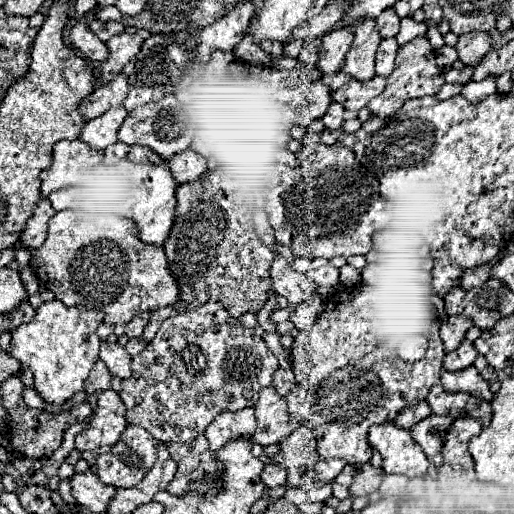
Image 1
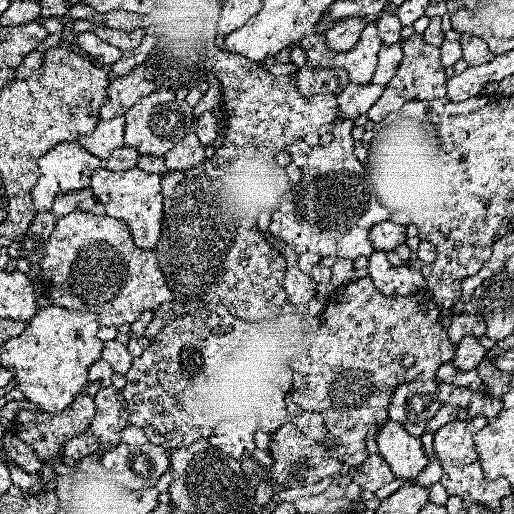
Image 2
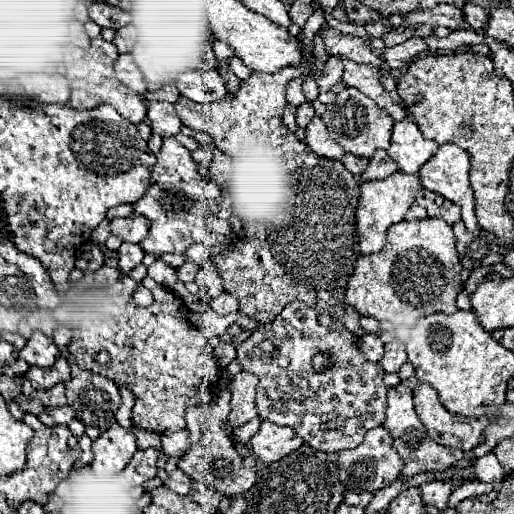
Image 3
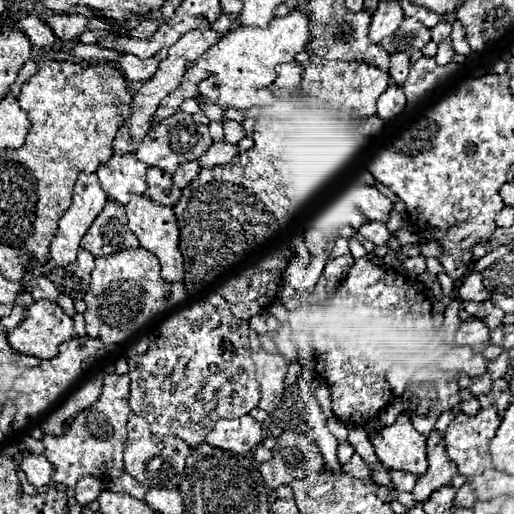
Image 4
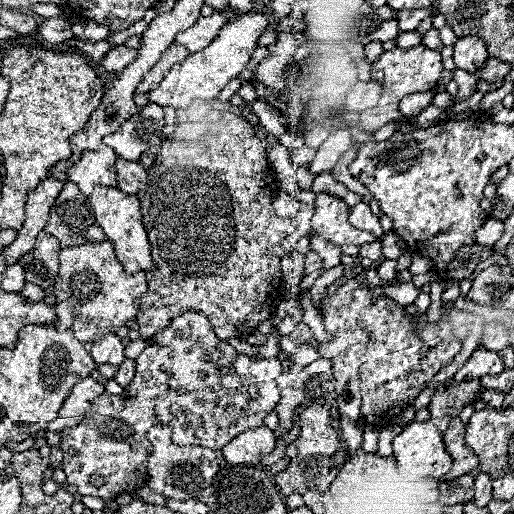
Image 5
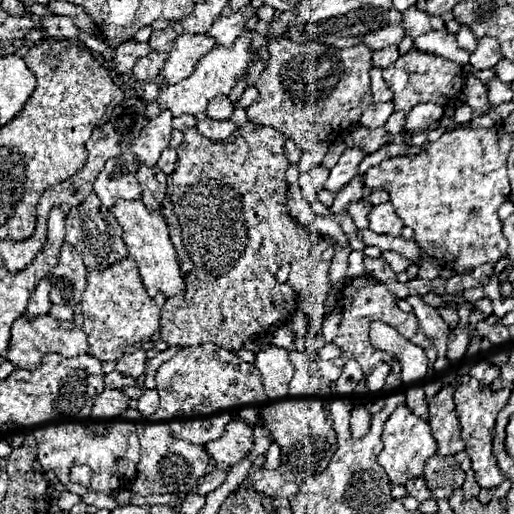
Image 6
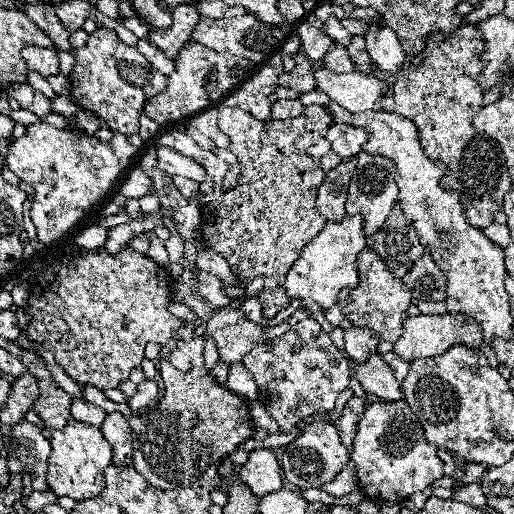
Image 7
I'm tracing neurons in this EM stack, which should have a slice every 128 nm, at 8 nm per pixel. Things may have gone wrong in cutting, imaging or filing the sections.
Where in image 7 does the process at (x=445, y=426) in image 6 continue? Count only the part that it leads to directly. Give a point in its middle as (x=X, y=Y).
(x=23, y=391)

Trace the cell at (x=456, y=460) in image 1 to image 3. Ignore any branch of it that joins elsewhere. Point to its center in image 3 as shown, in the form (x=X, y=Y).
(x=50, y=455)

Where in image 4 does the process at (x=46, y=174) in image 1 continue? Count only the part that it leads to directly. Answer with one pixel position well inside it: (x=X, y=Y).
(x=89, y=199)

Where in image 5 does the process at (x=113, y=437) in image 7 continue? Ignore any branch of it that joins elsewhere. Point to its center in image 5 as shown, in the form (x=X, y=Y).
(x=370, y=436)

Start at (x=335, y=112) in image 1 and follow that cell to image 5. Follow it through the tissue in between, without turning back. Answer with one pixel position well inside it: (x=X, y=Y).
(x=330, y=220)

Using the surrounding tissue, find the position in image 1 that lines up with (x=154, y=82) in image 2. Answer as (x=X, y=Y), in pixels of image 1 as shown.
(x=154, y=82)

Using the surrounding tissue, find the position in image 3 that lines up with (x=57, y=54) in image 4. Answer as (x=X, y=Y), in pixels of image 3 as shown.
(x=470, y=44)

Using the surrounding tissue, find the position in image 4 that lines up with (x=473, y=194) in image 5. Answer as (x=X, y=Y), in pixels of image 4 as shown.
(x=488, y=182)

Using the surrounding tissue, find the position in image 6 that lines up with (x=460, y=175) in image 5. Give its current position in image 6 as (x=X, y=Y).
(x=478, y=181)

